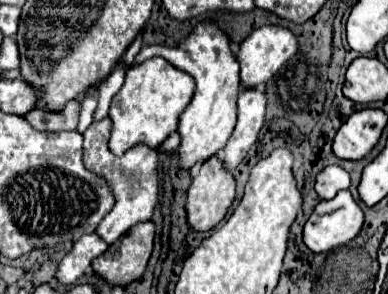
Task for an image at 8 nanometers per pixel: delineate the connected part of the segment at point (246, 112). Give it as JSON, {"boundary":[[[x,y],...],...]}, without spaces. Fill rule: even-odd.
{"boundary":[[[243,89],[237,99],[237,127],[221,153],[223,167],[235,171],[245,159],[249,147],[257,141],[261,127],[265,125],[265,93],[261,89]]]}

